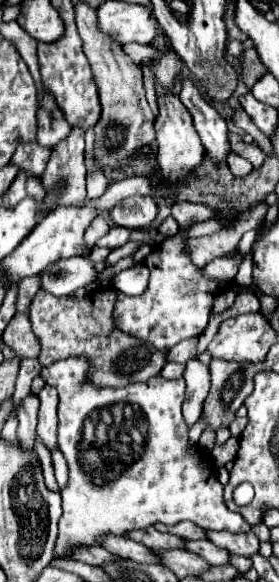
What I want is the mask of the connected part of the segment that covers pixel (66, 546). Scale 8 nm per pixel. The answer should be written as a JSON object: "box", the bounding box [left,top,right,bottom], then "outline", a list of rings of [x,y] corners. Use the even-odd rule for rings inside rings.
{"box":[40,358,250,558],"outline":[[[68,358],[60,360],[48,368],[42,368],[40,376],[46,384],[54,386],[60,396],[58,404],[58,446],[68,462],[68,486],[60,492],[62,494],[62,516],[58,522],[58,540],[54,548],[56,558],[72,558],[76,550],[82,546],[102,546],[104,536],[126,536],[132,530],[142,530],[154,526],[158,522],[166,526],[174,526],[182,520],[190,520],[204,530],[214,532],[232,532],[232,534],[246,534],[250,532],[250,524],[238,514],[230,512],[222,498],[222,484],[216,478],[214,466],[202,468],[200,458],[202,454],[196,450],[192,454],[186,452],[188,442],[188,426],[184,424],[180,406],[184,400],[184,380],[164,380],[164,378],[150,378],[148,382],[136,382],[118,390],[112,388],[94,388],[86,382],[88,362],[84,358]],[[100,410],[142,410],[142,420],[130,422],[128,428],[110,426],[108,440],[96,438],[96,426],[100,424]]]}

